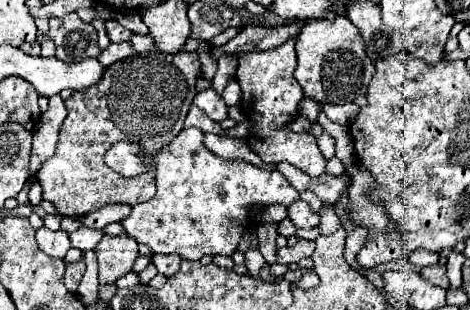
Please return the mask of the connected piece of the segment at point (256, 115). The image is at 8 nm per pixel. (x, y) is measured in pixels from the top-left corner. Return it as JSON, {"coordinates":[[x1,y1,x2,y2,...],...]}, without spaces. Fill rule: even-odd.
{"coordinates":[[287,39,283,45,269,51,257,51,239,57,237,81,243,91,241,111,255,125,255,133,249,135,249,149,257,153,265,163,287,161,297,169,305,171,307,175,317,177,325,173,327,159,319,151,315,137,303,137,283,129,285,123,291,123,297,117,297,103,303,99,301,87,291,77,293,69,295,69,295,39]]}

